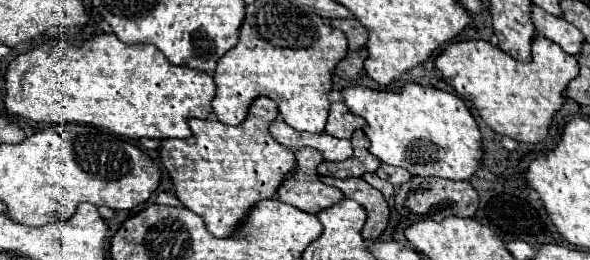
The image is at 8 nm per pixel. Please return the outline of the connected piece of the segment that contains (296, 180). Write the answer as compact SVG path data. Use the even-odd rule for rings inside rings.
M310 149L294 151L298 169L284 181L282 189L278 189L278 199L306 213L320 213L344 199L344 193L336 187L328 187L320 181L316 167L324 161L324 157Z

